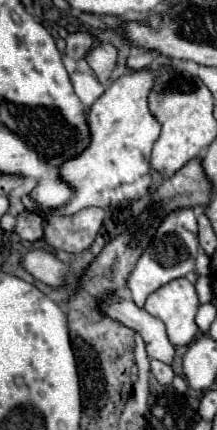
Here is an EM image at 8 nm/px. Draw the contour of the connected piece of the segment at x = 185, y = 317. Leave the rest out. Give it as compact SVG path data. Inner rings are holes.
M182 277L162 285L146 299L146 311L158 317L166 325L166 333L172 345L190 345L198 331L194 315L198 311L198 295L194 285Z

